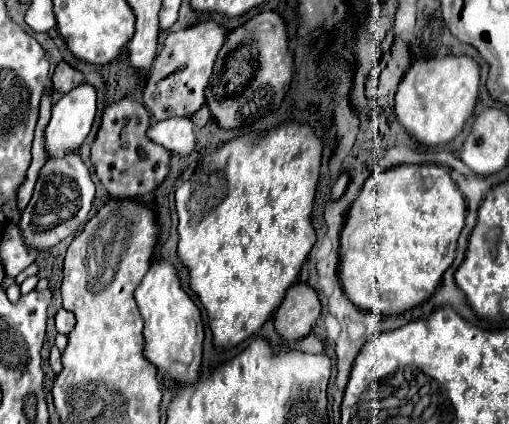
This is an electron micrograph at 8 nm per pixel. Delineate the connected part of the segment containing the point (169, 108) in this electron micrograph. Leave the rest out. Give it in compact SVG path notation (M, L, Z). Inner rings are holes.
M214 21L194 25L192 35L170 33L166 37L144 87L144 103L148 103L148 111L154 115L154 119L192 117L204 105L204 89L208 85L216 53L224 45L224 39L226 31Z

